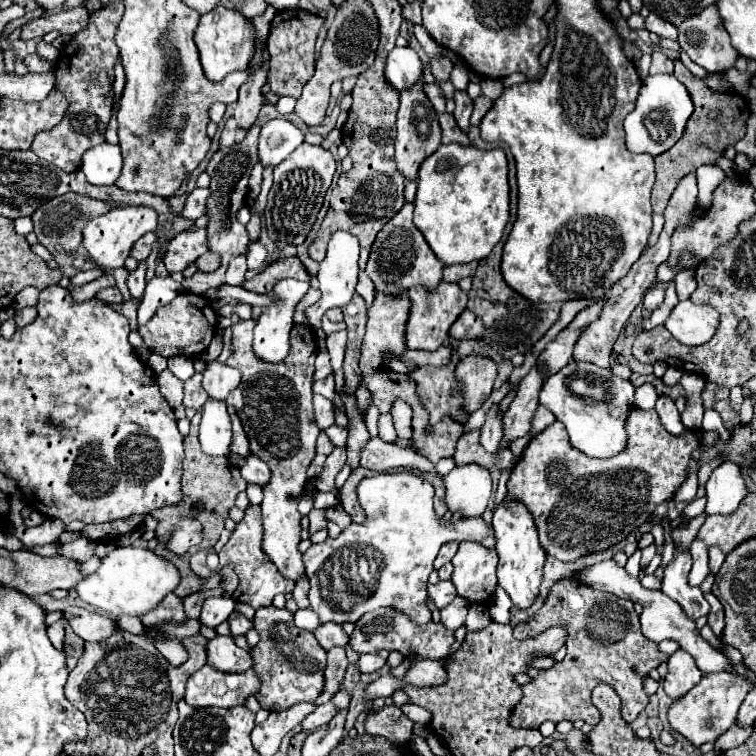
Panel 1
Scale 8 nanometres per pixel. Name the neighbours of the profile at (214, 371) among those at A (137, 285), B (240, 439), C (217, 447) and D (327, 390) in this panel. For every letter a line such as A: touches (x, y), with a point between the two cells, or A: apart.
A: apart
B: apart
C: touches (216, 398)
D: apart

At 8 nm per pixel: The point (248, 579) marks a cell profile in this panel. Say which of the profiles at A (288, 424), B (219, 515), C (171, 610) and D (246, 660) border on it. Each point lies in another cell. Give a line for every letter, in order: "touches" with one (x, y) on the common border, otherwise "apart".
A: touches (265, 551)
B: touches (235, 573)
C: apart
D: apart

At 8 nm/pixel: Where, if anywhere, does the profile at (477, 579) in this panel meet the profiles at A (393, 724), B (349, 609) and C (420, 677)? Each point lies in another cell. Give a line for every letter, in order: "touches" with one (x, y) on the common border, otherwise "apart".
A: apart
B: touches (477, 542)
C: apart

